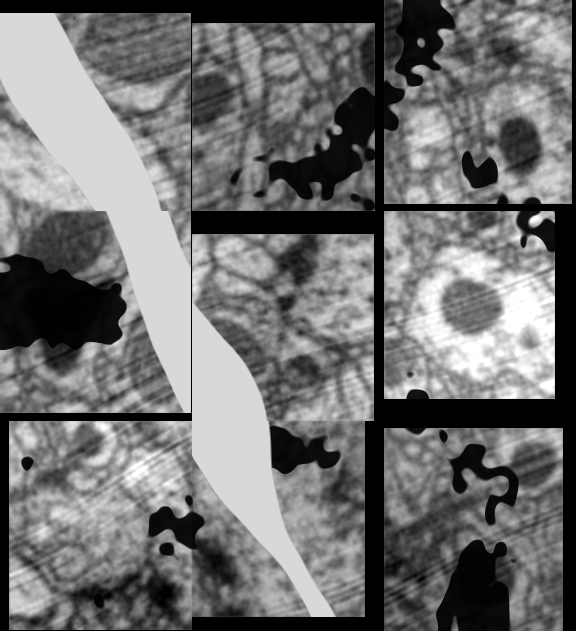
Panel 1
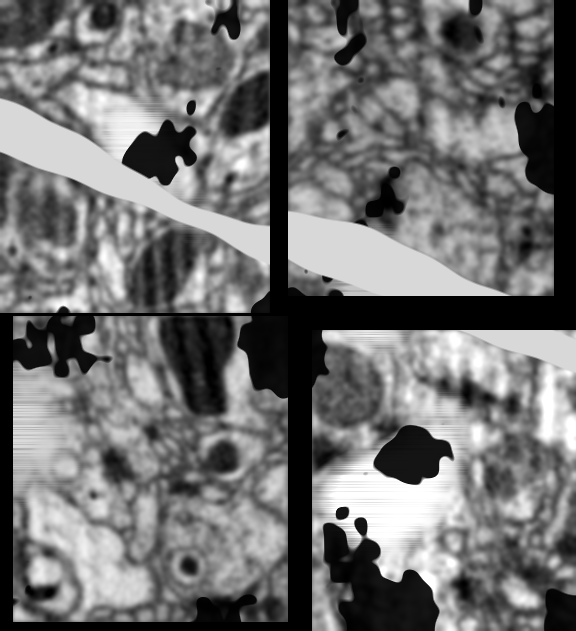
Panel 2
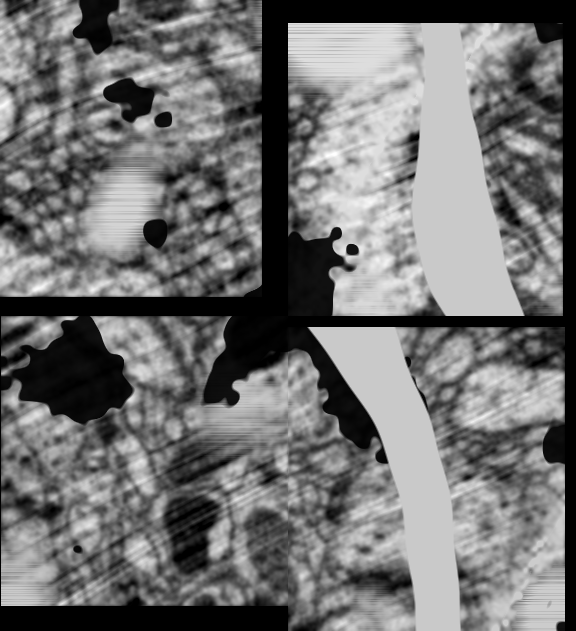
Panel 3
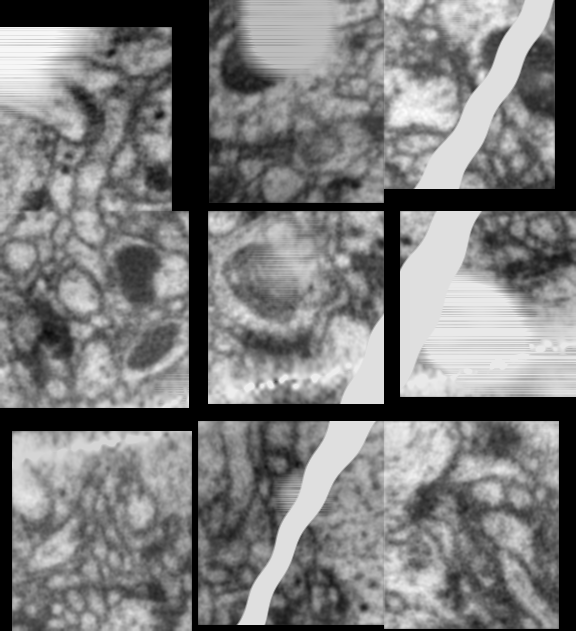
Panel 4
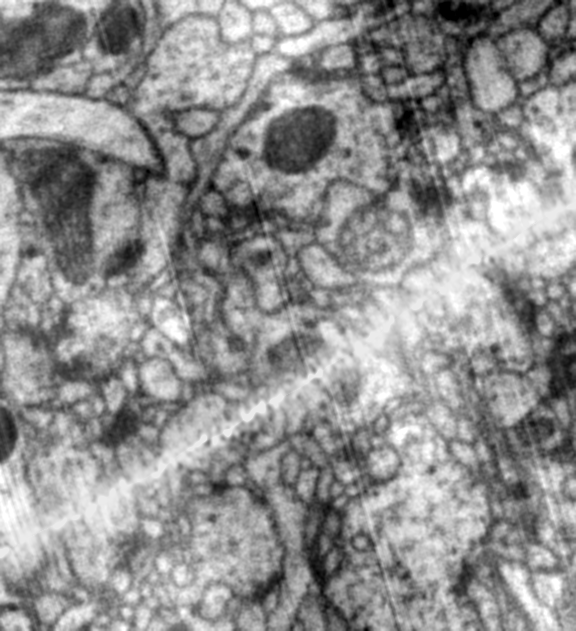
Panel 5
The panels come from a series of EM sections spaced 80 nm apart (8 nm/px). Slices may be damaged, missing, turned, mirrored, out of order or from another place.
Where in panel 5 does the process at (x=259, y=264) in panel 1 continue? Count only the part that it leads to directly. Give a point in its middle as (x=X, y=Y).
(x=320, y=265)

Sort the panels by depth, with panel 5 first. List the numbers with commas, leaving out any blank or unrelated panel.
5, 4, 3, 2, 1

